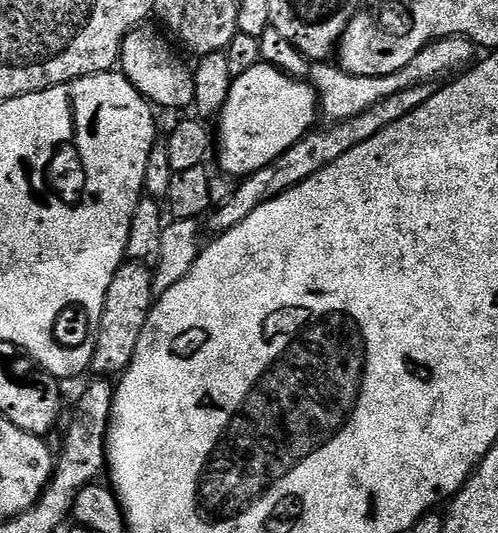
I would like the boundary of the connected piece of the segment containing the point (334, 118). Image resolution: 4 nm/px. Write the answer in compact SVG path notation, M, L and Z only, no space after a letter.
M455 34L449 38L438 38L435 42L427 42L422 52L418 52L418 56L410 60L410 64L398 68L398 72L390 72L390 76L354 76L347 74L336 64L316 64L311 67L313 70L310 82L316 87L318 106L323 117L325 114L333 123L345 122L358 116L360 112L366 112L366 108L370 108L372 104L378 104L380 100L394 96L394 92L402 92L402 88L414 88L423 82L436 82L443 74L452 76L471 67L477 57L476 53L478 54L476 43L463 34Z

